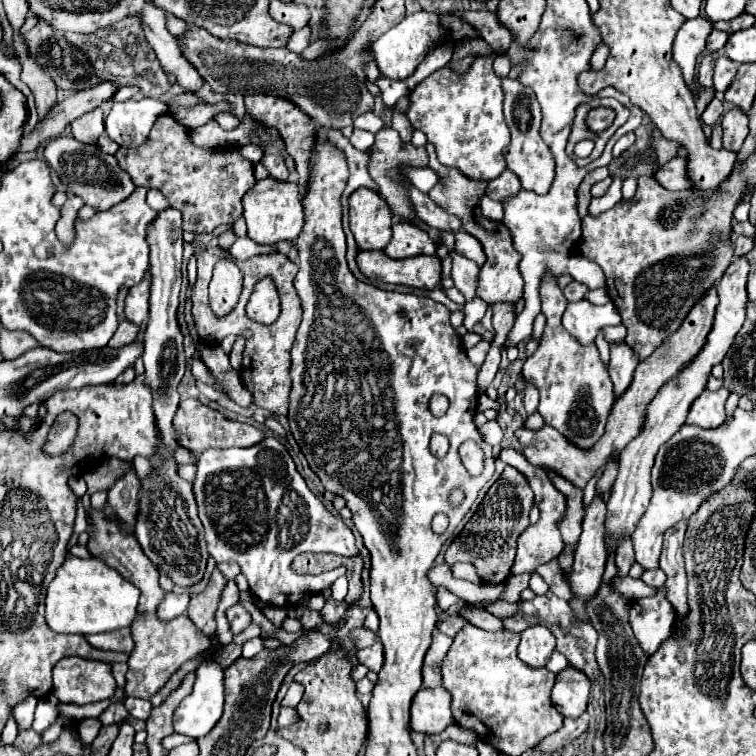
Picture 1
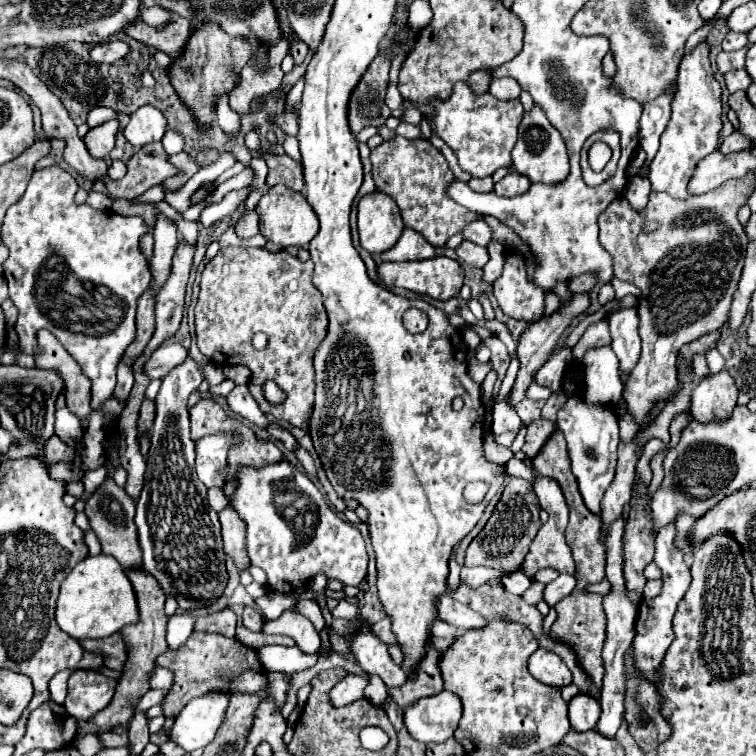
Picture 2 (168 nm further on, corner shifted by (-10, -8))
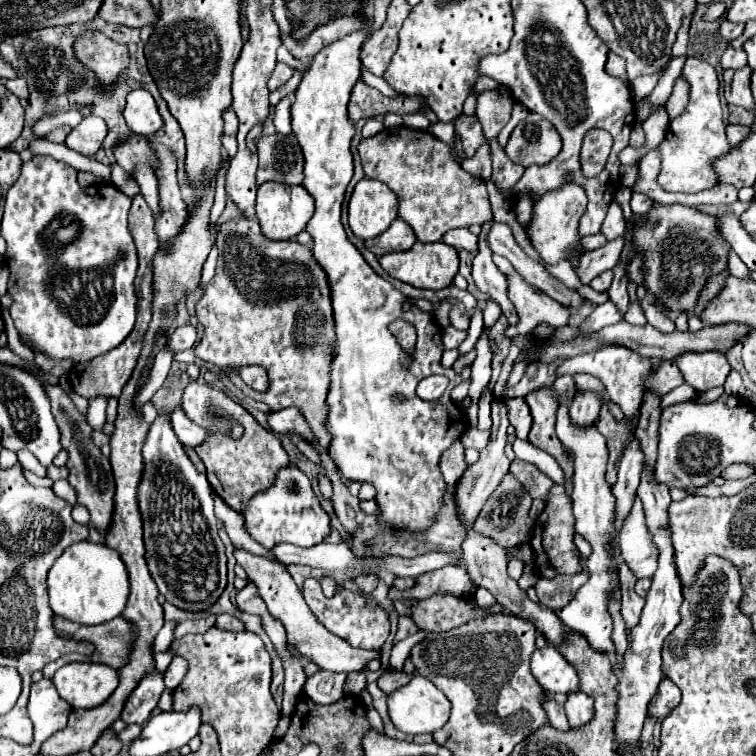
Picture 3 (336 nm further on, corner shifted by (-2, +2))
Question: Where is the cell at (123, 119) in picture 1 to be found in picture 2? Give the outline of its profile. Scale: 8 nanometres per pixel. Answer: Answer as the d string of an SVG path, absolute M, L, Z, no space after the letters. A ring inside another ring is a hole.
M140 106L130 116L130 122L124 128L126 140L136 148L162 140L164 132L166 132L166 118L154 106Z

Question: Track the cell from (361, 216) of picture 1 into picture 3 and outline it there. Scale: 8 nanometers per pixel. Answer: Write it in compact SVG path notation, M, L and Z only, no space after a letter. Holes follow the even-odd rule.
M364 178L356 184L348 204L348 224L354 236L362 240L380 236L384 230L388 230L388 226L396 220L396 216L398 216L398 200L396 200L396 194L386 184L370 178Z

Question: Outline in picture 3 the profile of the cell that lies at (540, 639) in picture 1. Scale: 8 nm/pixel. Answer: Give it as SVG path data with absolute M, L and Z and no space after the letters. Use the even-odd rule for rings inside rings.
M544 646L540 650L534 650L530 666L534 678L544 686L546 692L568 694L578 690L578 676L574 666L570 666L556 648Z

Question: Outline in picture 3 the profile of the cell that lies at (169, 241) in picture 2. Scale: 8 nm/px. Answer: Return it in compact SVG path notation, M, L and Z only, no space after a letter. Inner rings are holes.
M138 166L134 172L134 180L140 186L140 192L144 194L148 206L154 212L154 218L160 214L160 194L158 194L158 178L150 166Z

